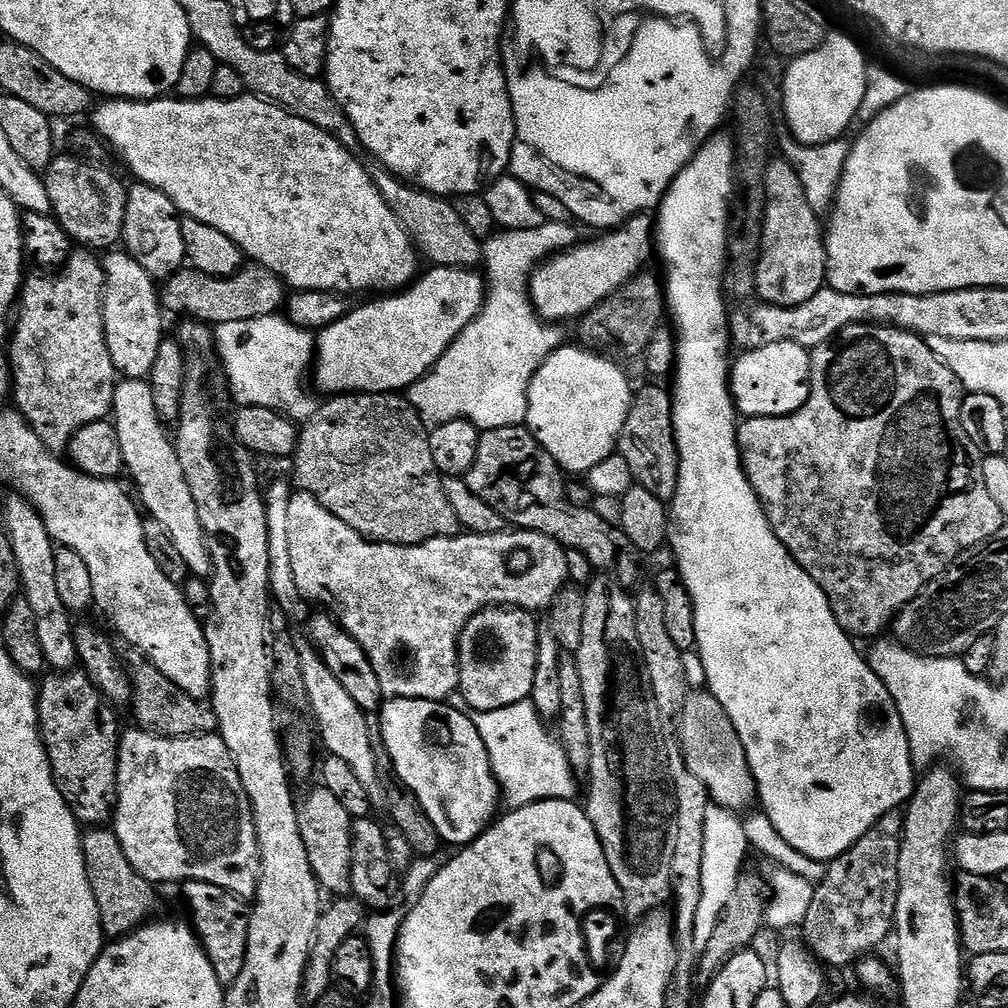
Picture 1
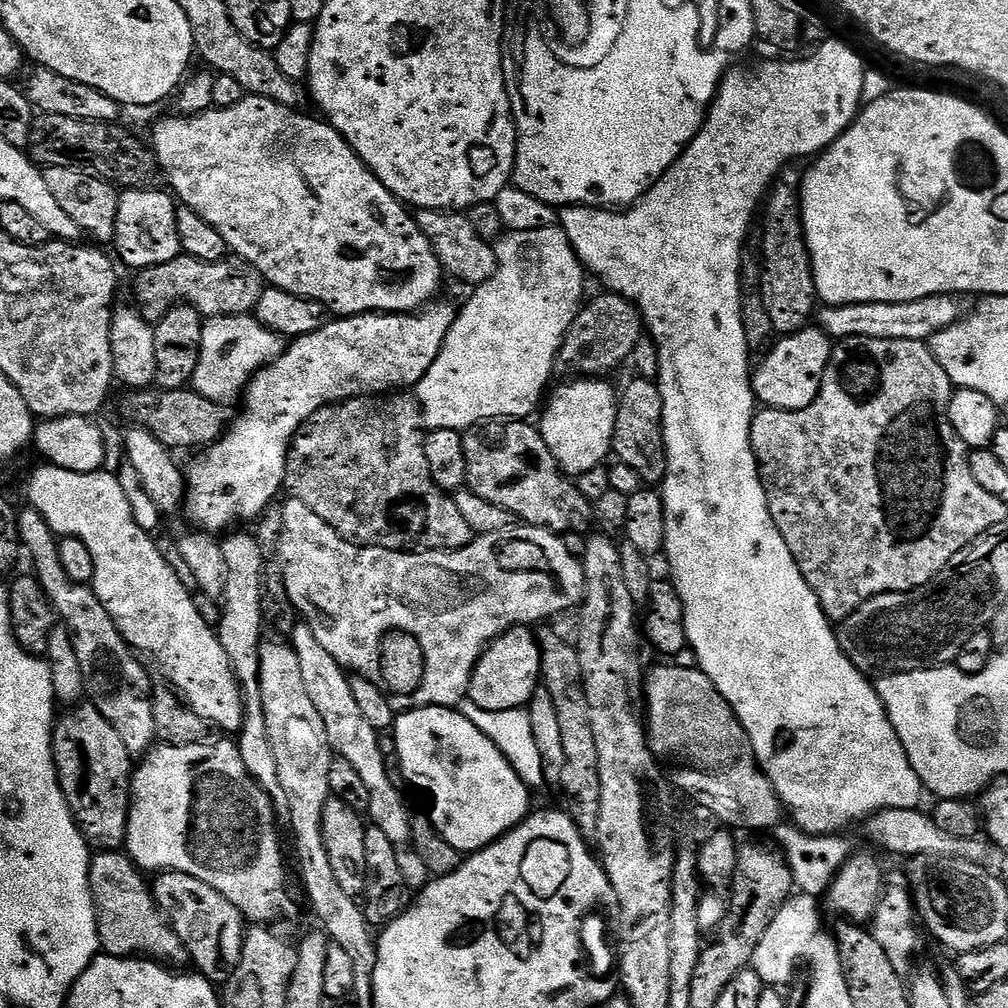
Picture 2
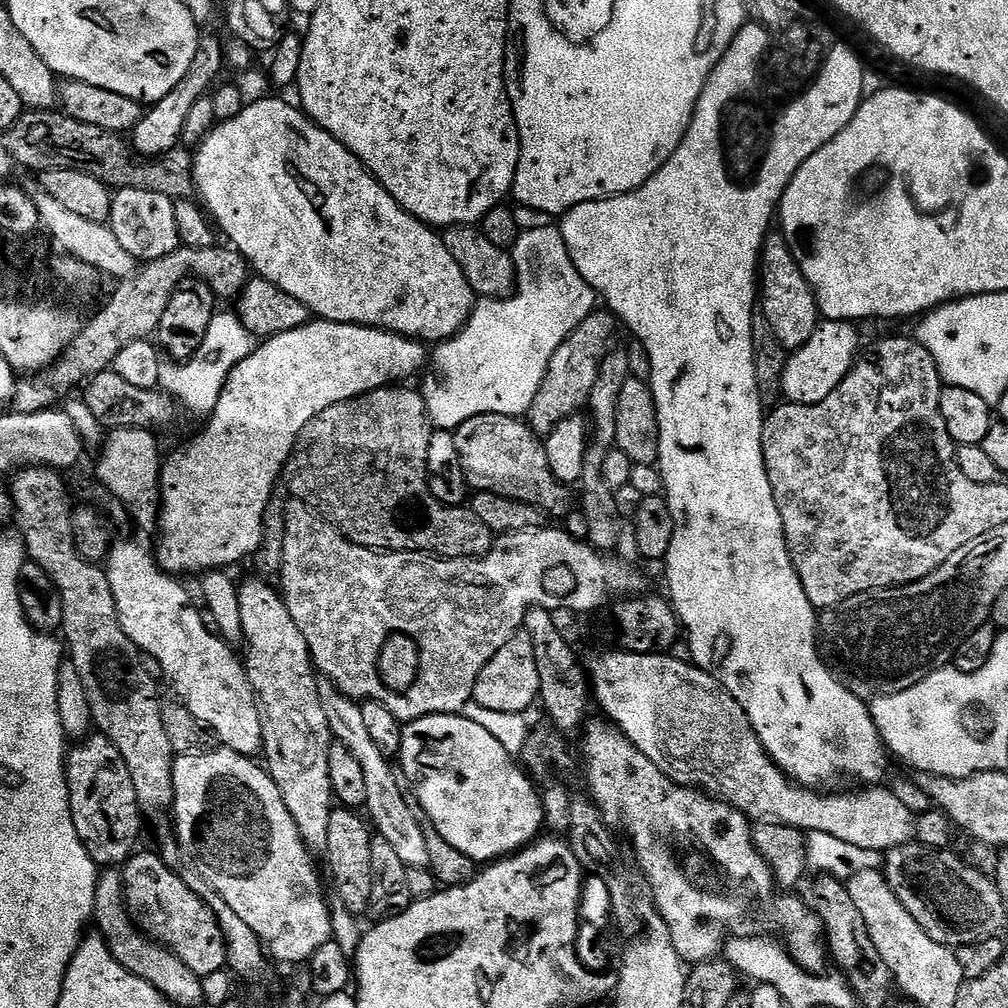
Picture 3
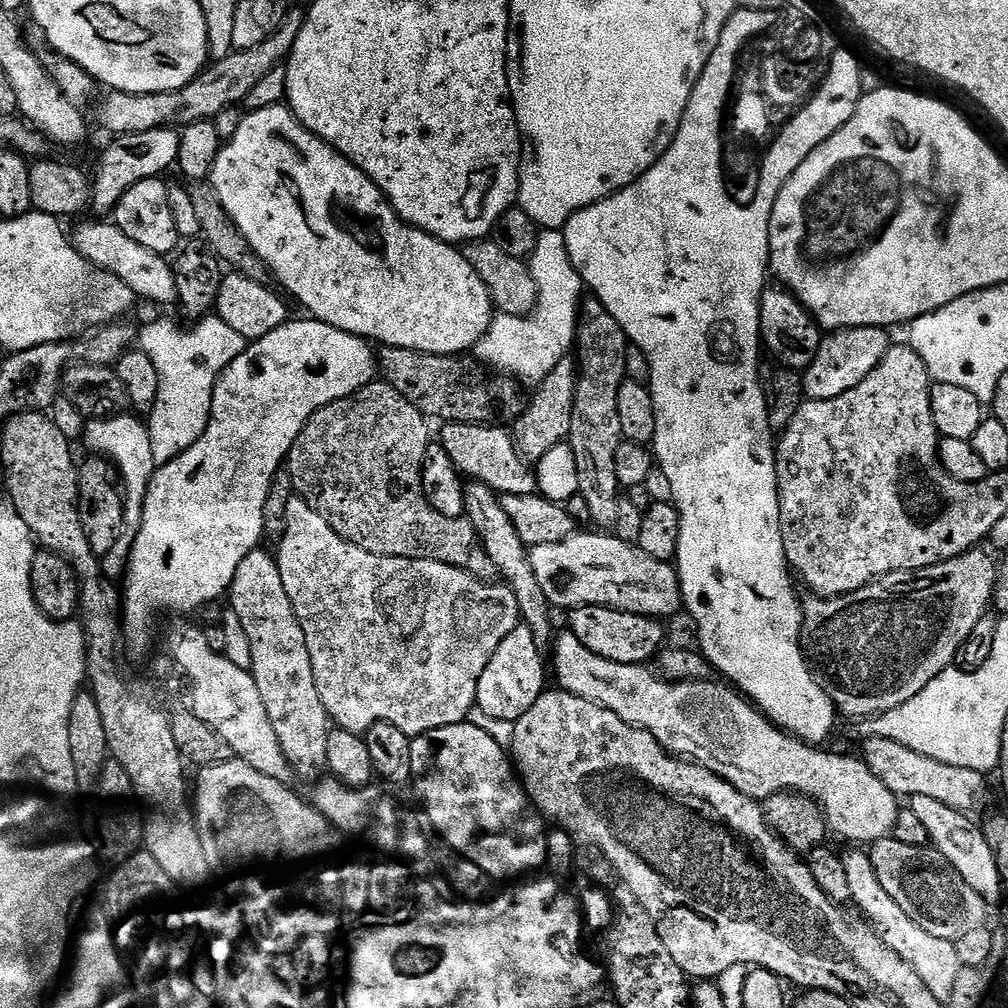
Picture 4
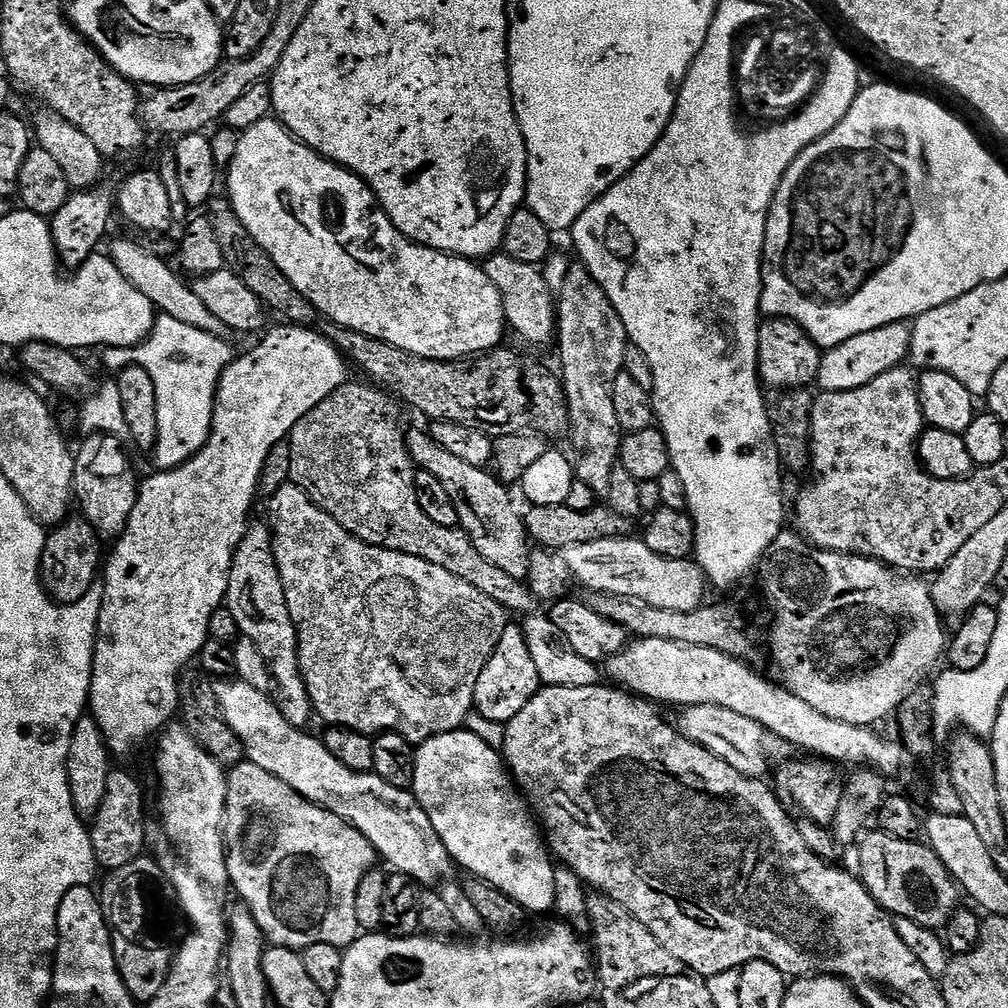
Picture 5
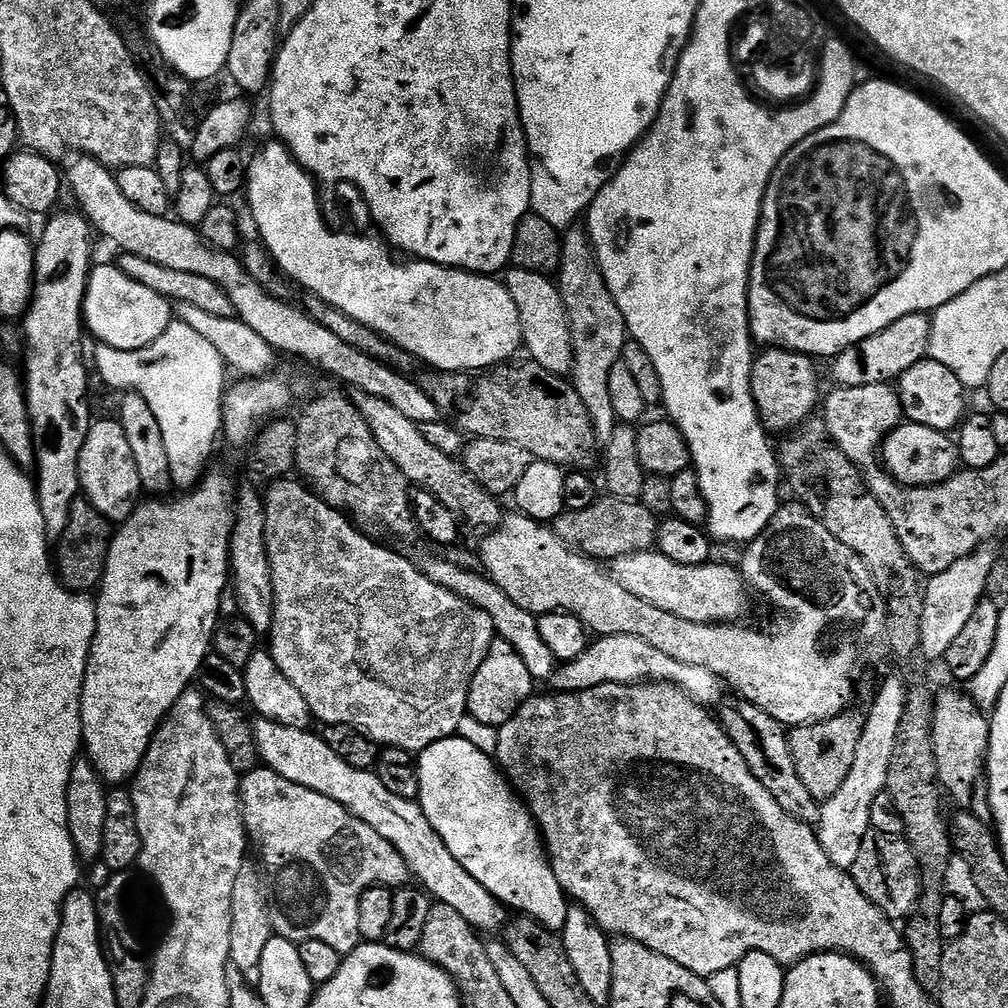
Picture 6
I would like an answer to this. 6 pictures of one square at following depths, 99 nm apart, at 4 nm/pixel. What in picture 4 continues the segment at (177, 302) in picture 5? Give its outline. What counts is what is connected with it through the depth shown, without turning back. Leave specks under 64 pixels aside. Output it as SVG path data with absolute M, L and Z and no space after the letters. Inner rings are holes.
M96 222L100 224L80 224L74 234L74 245L78 254L86 258L94 266L116 275L133 291L141 301L153 300L156 304L177 303L176 283L172 273L172 264L165 257L154 254L154 250L146 250L138 242L126 238L122 230L114 222Z

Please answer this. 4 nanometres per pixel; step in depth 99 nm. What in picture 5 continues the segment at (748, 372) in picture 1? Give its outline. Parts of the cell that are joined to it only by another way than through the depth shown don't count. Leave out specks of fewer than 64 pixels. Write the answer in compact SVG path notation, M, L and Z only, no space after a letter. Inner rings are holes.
M907 323L887 324L878 330L866 330L866 334L858 334L838 346L827 349L820 357L820 374L818 384L825 392L845 392L858 390L858 386L866 386L866 382L874 382L878 374L886 374L886 370L901 367L909 359L912 350L912 329Z

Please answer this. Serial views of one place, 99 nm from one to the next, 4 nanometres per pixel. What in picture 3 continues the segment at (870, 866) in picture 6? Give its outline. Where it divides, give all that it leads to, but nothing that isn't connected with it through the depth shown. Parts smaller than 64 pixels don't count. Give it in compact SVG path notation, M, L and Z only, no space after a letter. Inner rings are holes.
M915 842L911 844L903 844L897 848L889 848L887 852L883 853L884 855L884 865L882 871L885 879L888 880L890 890L898 896L899 902L902 902L902 905L905 906L906 910L910 912L911 917L918 922L919 926L933 939L934 943L944 944L950 949L958 949L962 946L966 946L970 942L982 942L986 938L991 936L1000 936L1002 930L1000 927L1004 924L1004 916L1006 916L1006 909L1002 906L1002 894L998 894L998 886L996 885L995 879L991 875L988 876L984 872L979 872L976 868L971 868L964 860L959 860L955 856L955 851L945 850L943 848L927 848L925 844L917 844Z

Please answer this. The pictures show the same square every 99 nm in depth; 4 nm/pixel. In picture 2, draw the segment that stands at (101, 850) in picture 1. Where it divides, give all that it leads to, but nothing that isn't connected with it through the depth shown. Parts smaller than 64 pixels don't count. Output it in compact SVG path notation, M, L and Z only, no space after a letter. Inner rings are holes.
M123 851L96 852L90 859L90 894L96 903L100 952L110 956L151 958L172 970L192 964L190 954L152 896L145 873Z

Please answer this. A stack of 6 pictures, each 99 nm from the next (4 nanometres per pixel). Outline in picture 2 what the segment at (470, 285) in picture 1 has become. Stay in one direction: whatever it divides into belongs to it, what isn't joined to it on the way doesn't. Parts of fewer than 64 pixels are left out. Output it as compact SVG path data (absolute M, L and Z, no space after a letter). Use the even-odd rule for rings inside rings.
M433 302L427 305L427 307L425 307L423 310L417 311L415 314L397 314L395 312L386 312L386 313L374 312L362 316L345 316L343 318L333 319L326 326L322 326L322 330L314 330L314 334L306 334L305 336L295 337L295 339L293 339L291 343L289 343L287 347L285 347L284 351L281 352L280 357L278 357L277 360L272 361L272 363L270 364L265 364L264 367L261 368L260 371L257 372L256 375L253 376L252 379L248 381L248 387L245 388L242 393L242 405L244 404L244 413L241 414L240 420L237 422L237 424L235 421L234 426L229 427L228 431L225 432L224 435L221 436L220 439L216 441L216 443L207 445L207 447L205 447L203 451L201 451L199 455L197 455L197 456L200 455L201 456L198 457L197 460L194 461L192 465L190 466L187 465L186 495L184 497L183 511L185 513L188 512L189 518L192 519L193 522L196 523L198 527L200 527L197 529L199 529L199 531L204 534L220 534L216 532L225 531L224 533L227 533L229 530L232 530L232 529L227 530L227 528L232 528L235 526L235 524L242 523L243 520L252 520L252 522L259 521L260 517L264 515L264 511L266 511L267 508L269 508L270 505L273 503L273 501L275 501L272 499L274 499L275 496L278 494L281 495L282 489L284 487L284 479L286 478L286 462L288 461L288 449L292 447L292 439L294 439L294 437L296 436L296 432L298 431L298 429L301 428L301 426L303 426L306 423L306 421L308 421L308 419L310 419L310 417L313 416L315 412L317 412L318 410L322 410L324 407L327 406L327 404L339 404L341 400L352 400L356 396L379 396L381 394L391 393L393 390L408 390L411 389L413 386L419 384L421 378L425 376L425 374L427 374L428 371L430 370L430 366L434 366L434 358L438 358L438 354L442 350L442 342L446 342L446 334L450 330L450 326L456 320L456 313L458 311L457 305L454 306L452 304L440 304L440 303L441 302Z

